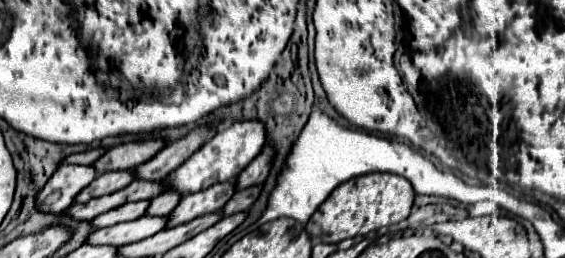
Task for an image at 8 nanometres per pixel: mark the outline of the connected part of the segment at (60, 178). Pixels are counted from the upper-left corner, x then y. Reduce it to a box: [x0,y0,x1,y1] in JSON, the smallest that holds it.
[38,165,96,213]

